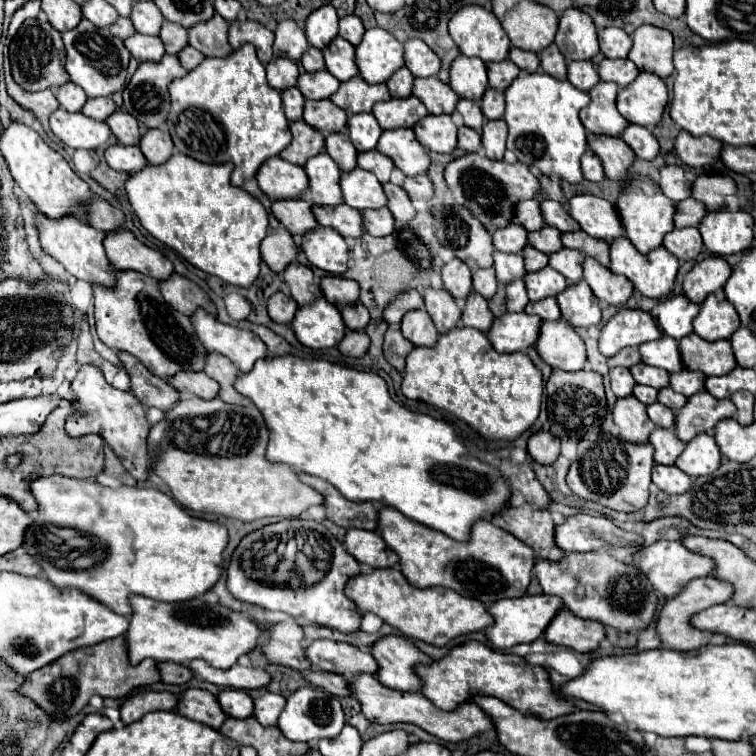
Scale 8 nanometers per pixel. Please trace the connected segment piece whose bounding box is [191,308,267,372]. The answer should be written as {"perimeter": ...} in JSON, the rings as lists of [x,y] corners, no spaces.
{"perimeter":[[[197,308],[191,320],[197,338],[209,348],[209,352],[227,356],[241,372],[249,372],[259,358],[267,356],[267,346],[251,330],[223,324],[217,316],[203,312],[203,308]]]}

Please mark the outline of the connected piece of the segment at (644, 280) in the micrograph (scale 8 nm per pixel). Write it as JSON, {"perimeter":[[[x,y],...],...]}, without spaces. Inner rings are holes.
{"perimeter":[[[621,236],[621,238],[615,238],[611,242],[611,266],[609,266],[615,274],[623,274],[627,276],[633,286],[647,298],[665,298],[671,290],[673,290],[673,284],[675,284],[675,276],[677,276],[677,270],[679,270],[679,260],[675,256],[669,256],[669,252],[665,252],[665,248],[657,248],[649,254],[641,254],[637,252],[637,248],[633,248],[631,240]]]}

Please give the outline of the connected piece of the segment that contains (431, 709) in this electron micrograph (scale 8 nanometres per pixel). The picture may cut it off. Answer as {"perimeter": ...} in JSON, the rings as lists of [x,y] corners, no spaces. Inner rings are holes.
{"perimeter":[[[357,674],[355,678],[349,680],[349,690],[359,700],[363,714],[371,722],[377,722],[377,724],[409,722],[409,724],[415,724],[445,742],[461,742],[461,740],[475,736],[477,732],[493,728],[489,716],[485,716],[485,712],[479,706],[475,706],[473,702],[463,702],[453,712],[437,710],[421,692],[401,692],[401,690],[387,688],[373,674]]]}

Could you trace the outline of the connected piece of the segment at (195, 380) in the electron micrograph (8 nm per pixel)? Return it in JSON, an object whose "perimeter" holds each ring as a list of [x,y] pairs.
{"perimeter":[[[177,372],[167,380],[179,394],[193,394],[203,400],[215,398],[219,392],[219,384],[211,380],[205,372]]]}

